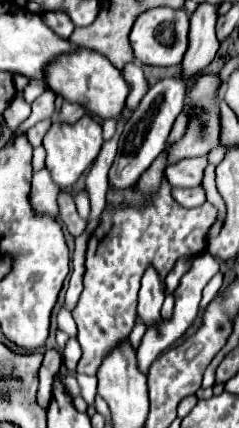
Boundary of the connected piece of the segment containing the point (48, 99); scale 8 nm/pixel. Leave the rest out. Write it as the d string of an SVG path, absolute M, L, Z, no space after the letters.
M45 90L33 104L31 104L31 116L19 126L21 132L27 132L33 124L37 124L39 120L45 120L45 118L51 118L53 112L55 112L55 92L53 90Z

